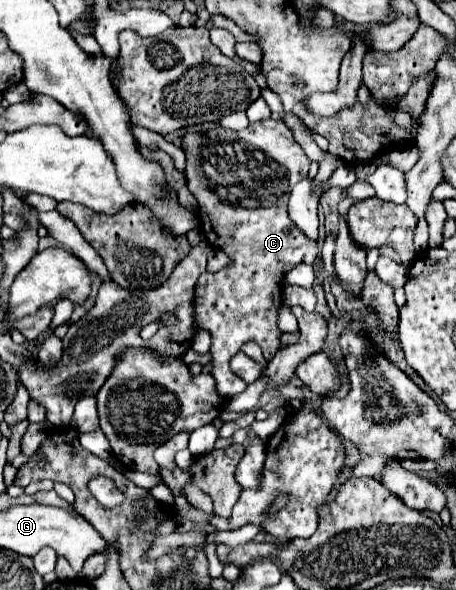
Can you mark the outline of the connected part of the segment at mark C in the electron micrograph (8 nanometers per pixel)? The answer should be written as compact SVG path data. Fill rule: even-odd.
M270 118L251 123L236 133L235 142L248 146L236 146L232 158L228 156L228 146L216 146L220 148L216 156L196 154L196 132L186 134L182 144L186 152L188 190L198 200L202 232L210 246L222 248L234 260L230 268L216 274L202 274L194 290L194 318L200 328L212 334L210 376L216 380L216 392L222 400L236 396L247 387L228 366L230 358L246 342L258 342L266 360L276 354L280 346L276 312L282 304L282 280L296 264L314 262L320 252L318 242L304 236L288 216L290 192L296 182L308 176L310 168L310 160L292 132L281 120ZM254 149L262 151L260 160L252 152ZM284 168L287 176L280 176Z

